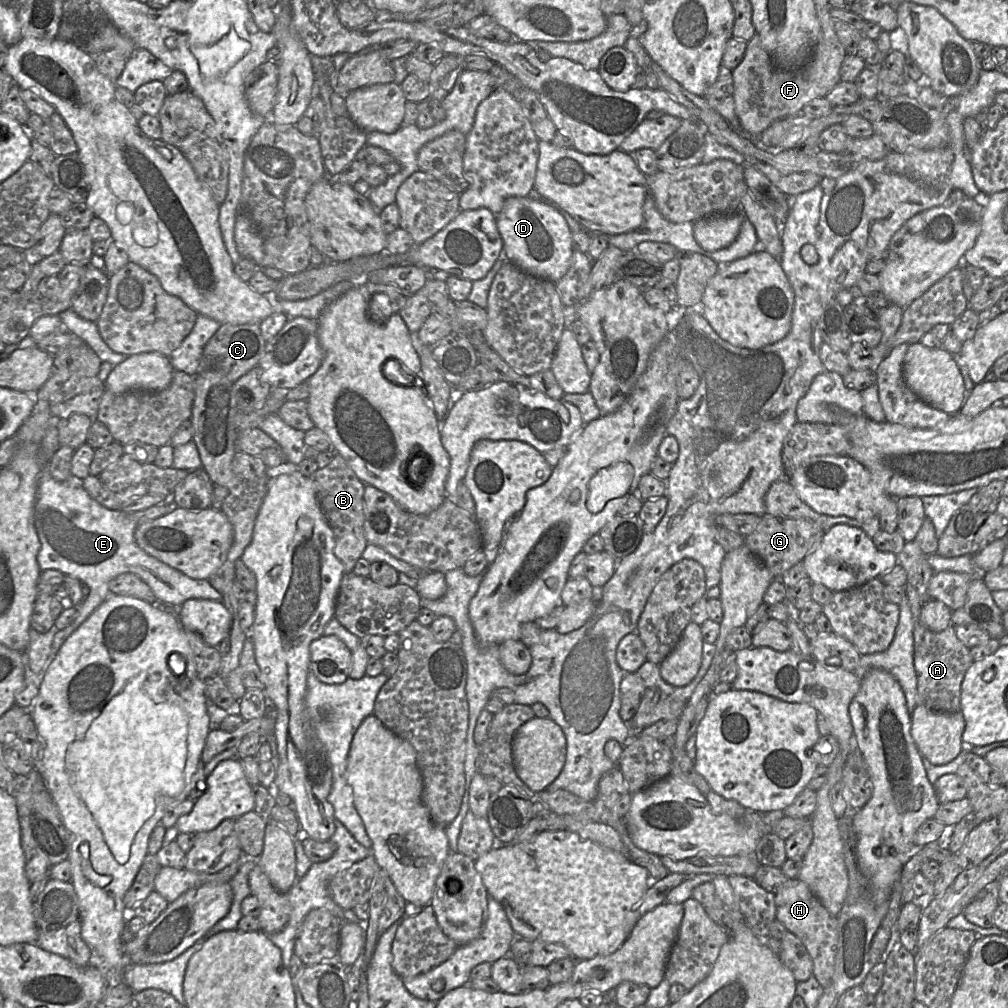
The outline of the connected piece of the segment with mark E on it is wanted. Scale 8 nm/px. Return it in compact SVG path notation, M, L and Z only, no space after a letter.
M43 470L37 486L34 526L41 543L37 555L41 571L59 570L90 588L89 596L76 607L79 614L75 620L55 633L46 667L71 634L110 596L110 581L123 573L131 572L139 576L151 588L157 600L165 605L180 607L189 599L222 601L222 594L207 579L190 578L142 550L134 537L138 523L130 518L129 513L111 510L98 503L83 488L81 481L69 478L60 482Z

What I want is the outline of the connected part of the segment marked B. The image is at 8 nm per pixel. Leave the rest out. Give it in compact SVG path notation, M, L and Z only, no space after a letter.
M338 453L326 467L318 468L309 478L314 486L318 503L333 531L334 553L344 566L344 574L352 573L357 560L368 544L363 528L365 484Z

